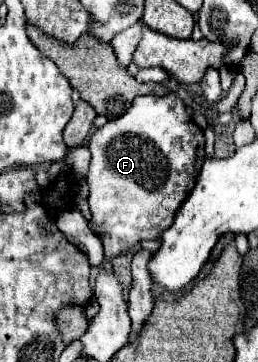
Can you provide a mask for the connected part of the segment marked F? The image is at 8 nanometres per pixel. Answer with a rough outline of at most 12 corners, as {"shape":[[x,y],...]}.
{"shape":[[135,97],[89,139],[105,259],[157,239],[195,187],[203,131]]}

